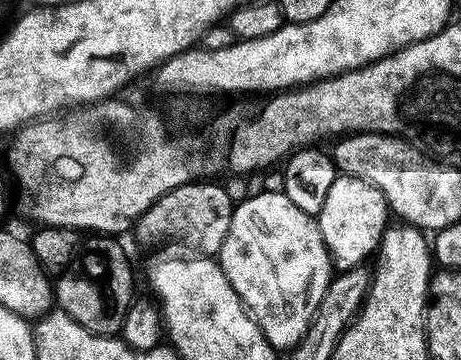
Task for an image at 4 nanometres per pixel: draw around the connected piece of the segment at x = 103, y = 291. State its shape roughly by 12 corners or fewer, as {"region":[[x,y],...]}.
{"region":[[82,239],[55,304],[94,336],[117,336],[135,299],[120,239]]}

